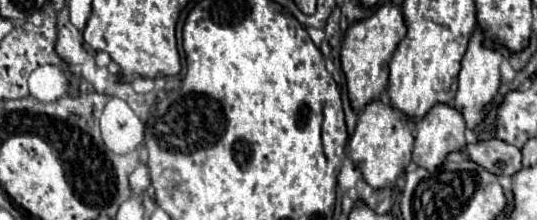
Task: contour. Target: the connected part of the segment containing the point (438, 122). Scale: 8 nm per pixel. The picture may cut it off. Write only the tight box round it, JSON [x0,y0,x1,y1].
[413,103,465,171]

